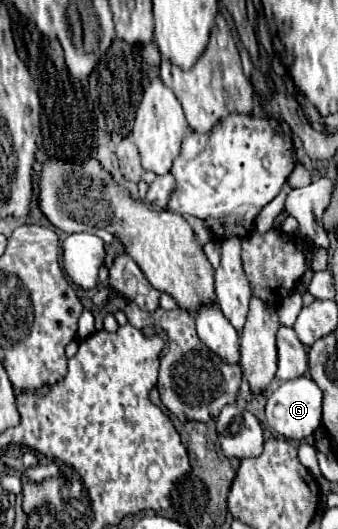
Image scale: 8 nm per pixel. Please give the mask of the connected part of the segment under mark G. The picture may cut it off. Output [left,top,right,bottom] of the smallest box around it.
[266,377,322,439]

